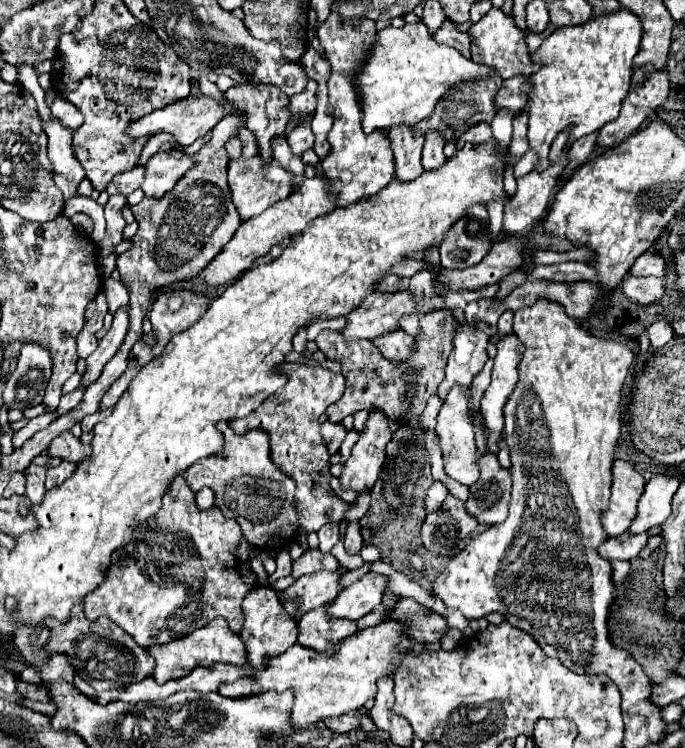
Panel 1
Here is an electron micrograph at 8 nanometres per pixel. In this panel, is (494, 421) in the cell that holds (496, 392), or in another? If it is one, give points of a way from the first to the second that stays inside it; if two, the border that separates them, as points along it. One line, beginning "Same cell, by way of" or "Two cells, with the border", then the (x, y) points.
Same cell, by way of (493, 407)

